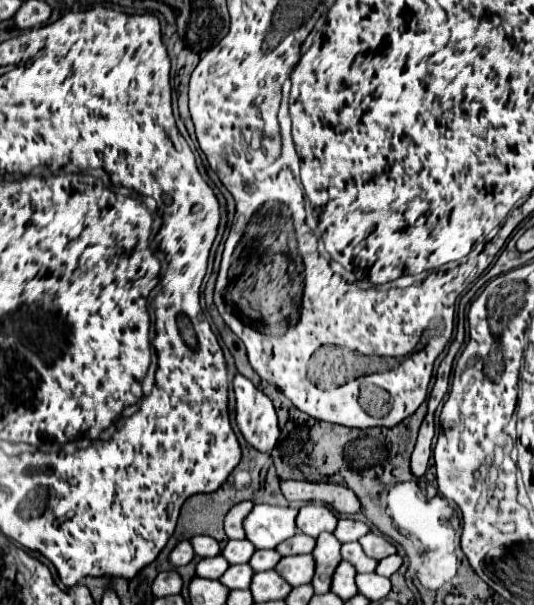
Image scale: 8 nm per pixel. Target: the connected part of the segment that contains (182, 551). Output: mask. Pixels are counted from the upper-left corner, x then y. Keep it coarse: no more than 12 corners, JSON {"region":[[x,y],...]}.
{"region":[[187,540],[169,552],[173,566],[187,564],[195,554]]}

